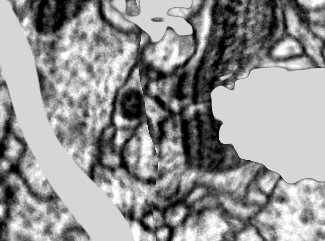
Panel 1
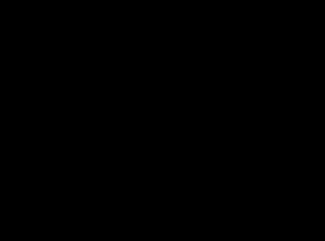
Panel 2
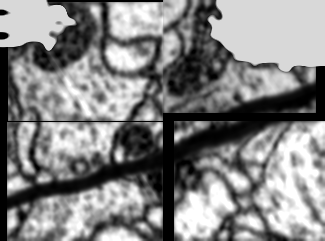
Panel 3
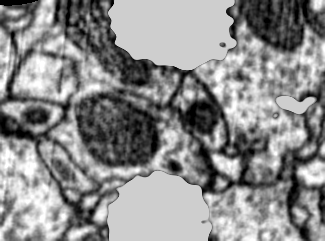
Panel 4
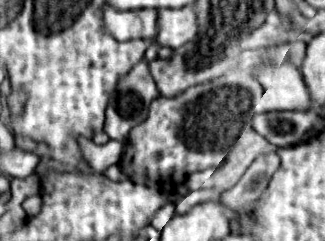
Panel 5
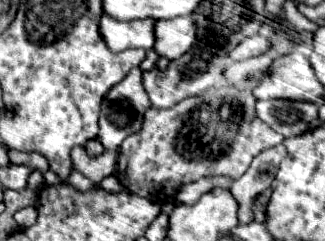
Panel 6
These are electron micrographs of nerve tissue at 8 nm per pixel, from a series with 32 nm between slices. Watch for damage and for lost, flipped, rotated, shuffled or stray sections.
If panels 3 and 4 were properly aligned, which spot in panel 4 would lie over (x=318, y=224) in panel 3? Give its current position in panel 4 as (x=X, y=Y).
(x=14, y=234)

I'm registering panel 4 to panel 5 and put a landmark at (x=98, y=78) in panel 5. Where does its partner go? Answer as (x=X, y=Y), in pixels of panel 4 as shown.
(x=233, y=89)

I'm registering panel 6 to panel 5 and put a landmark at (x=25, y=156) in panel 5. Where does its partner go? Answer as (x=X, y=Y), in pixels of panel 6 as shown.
(x=18, y=167)

